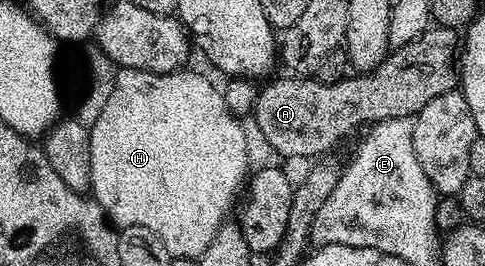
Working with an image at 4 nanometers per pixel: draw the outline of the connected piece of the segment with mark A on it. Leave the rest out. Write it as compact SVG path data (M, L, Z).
M433 25L422 36L395 47L382 65L371 72L356 72L345 76L337 83L324 83L308 76L284 76L277 82L269 81L269 86L261 85L256 95L254 119L260 134L284 158L312 158L315 154L324 156L331 146L336 145L355 126L367 127L387 118L412 118L434 96L450 92L458 86L458 51L462 42L457 31L450 27Z

